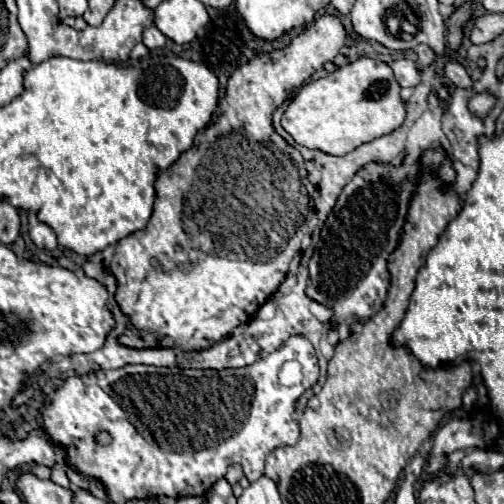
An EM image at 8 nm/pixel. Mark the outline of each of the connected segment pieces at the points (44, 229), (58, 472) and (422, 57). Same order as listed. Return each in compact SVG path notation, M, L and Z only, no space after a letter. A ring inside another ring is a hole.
M35 212L29 214L29 236L31 236L33 244L35 244L39 250L55 252L55 250L59 248L57 238L55 238L55 232L53 232L47 224L41 224L41 222L37 220L37 214L35 214Z
M55 464L53 466L53 474L51 474L51 480L59 486L67 486L67 466L65 464Z
M419 44L419 46L415 48L415 54L417 54L417 62L419 62L423 68L427 68L427 66L435 60L435 52L433 52L427 44Z

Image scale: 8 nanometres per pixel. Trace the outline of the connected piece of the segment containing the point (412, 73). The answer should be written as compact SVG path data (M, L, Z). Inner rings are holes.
M399 58L399 60L393 60L391 62L391 70L395 74L395 80L399 82L399 86L407 86L407 88L413 88L419 84L419 70L417 70L417 64L413 60L407 60L407 58Z

